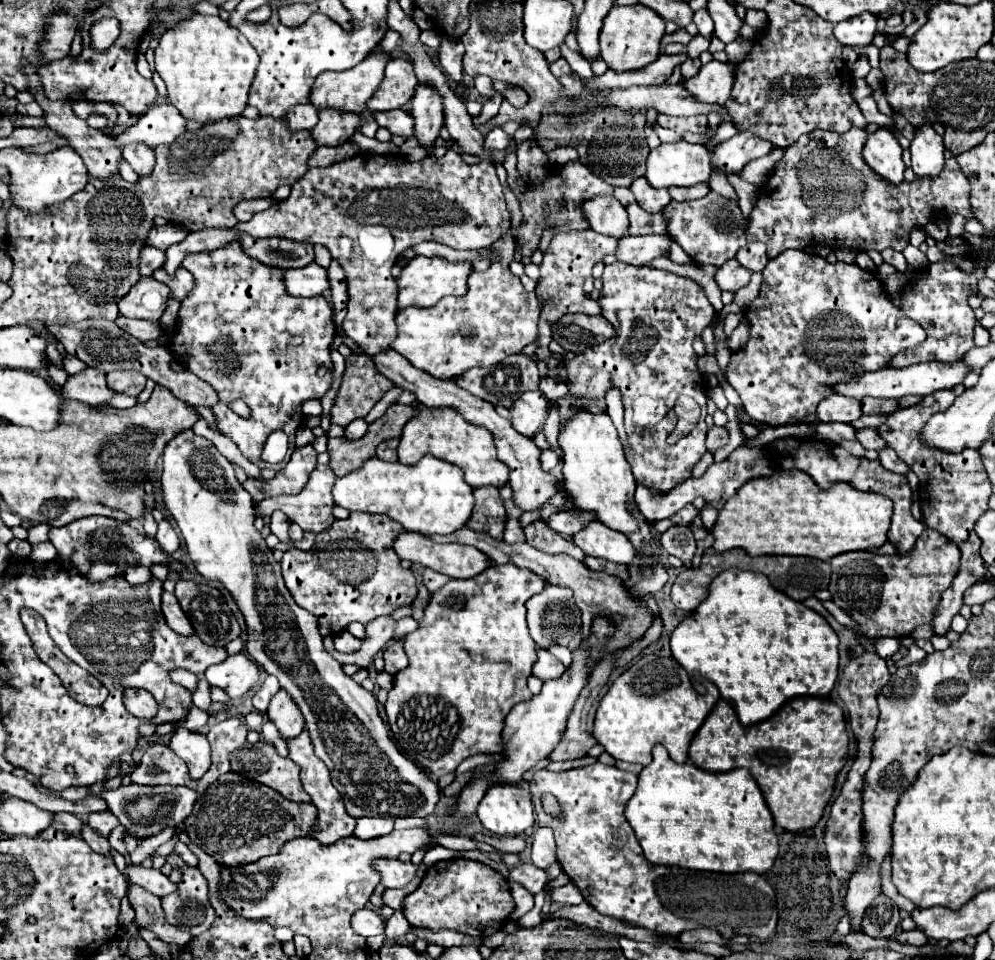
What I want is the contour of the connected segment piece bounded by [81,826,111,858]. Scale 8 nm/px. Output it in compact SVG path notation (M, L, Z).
M83 826L83 840L91 846L91 850L95 850L97 854L103 854L107 858L111 858L111 846L107 842L107 838L101 838L97 832L93 832L89 826Z

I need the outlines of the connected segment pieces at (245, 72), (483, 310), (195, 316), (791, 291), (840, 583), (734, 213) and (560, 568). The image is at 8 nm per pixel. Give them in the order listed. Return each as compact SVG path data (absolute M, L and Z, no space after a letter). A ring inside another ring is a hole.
M193 14L169 28L155 48L155 70L167 84L169 102L187 118L213 122L239 116L259 66L255 48L219 16Z
M509 232L503 234L495 248L503 258L493 262L485 272L473 272L467 282L467 294L459 298L447 296L431 308L409 306L401 310L397 314L399 336L391 348L405 356L415 368L429 372L435 378L453 378L475 366L495 366L537 340L541 304L537 294L525 292L519 278L509 270L515 252L513 236Z
M229 242L227 246L211 252L187 254L187 258L183 260L183 268L187 268L195 276L195 286L181 302L177 330L171 338L169 350L177 362L185 364L187 370L197 374L205 382L211 382L211 386L219 390L219 402L211 410L217 416L221 432L237 444L241 454L259 468L281 470L289 462L289 456L295 448L295 430L303 424L305 418L301 412L301 402L307 398L321 398L333 384L333 362L329 356L331 342L335 338L333 308L323 296L297 298L287 294L283 280L285 270L267 266L247 256L239 242ZM293 336L303 338L303 344L291 346L289 340ZM321 364L327 366L325 378L317 376L317 368ZM233 400L243 400L251 408L249 420L237 416L229 408L229 402ZM273 430L283 430L289 436L289 452L279 464L267 464L261 460L263 444Z
M785 250L769 260L763 270L761 292L745 310L751 338L743 350L731 354L725 370L727 382L739 392L741 404L753 420L771 426L799 424L809 414L815 414L821 400L837 394L833 384L881 370L891 364L897 352L915 348L925 340L923 326L905 316L901 308L893 306L883 282L873 274L875 272L863 270L857 264L831 264L825 258L803 250Z
M927 528L917 539L915 546L905 556L879 556L871 552L845 552L831 558L831 586L829 592L833 602L841 606L853 620L859 622L861 630L869 638L879 636L909 636L919 624L929 624L941 602L941 594L951 586L955 570L959 568L960 551L954 542L939 532Z
M711 190L707 196L699 200L685 200L685 202L671 200L661 214L667 222L669 236L693 258L693 262L721 266L723 262L727 262L737 254L737 240L745 240L747 232L745 216L739 210L731 208L739 208L739 202L727 200ZM705 208L715 208L715 210L707 210L709 214L705 214Z
M461 528L461 530L455 530L453 534L447 534L447 536L429 536L433 538L435 542L459 542L459 544L467 544L467 546L475 546L477 550L485 552L495 564L503 564L503 562L515 562L517 566L523 566L523 568L529 568L529 570L537 570L551 586L567 586L573 590L573 598L575 598L575 604L577 608L581 610L583 614L583 636L587 636L587 626L591 624L591 618L595 614L603 614L607 618L611 618L613 622L619 624L619 632L615 632L615 638L611 638L611 642L607 646L603 646L603 650L599 650L599 656L603 656L605 652L612 652L625 647L630 646L637 639L641 639L647 628L655 622L655 614L649 610L645 598L635 598L627 586L623 586L623 580L619 580L617 576L611 576L611 574L599 574L599 572L593 572L589 570L583 562L579 560L573 560L571 556L567 554L545 554L529 544L523 544L523 546L507 546L505 542L495 542L493 538L487 538L487 534L479 534L479 532L473 532L469 528Z

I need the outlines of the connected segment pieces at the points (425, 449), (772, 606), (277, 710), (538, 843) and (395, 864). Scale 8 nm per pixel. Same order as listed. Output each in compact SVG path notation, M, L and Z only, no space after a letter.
M421 408L415 418L411 418L403 426L403 436L399 440L397 456L403 464L415 464L423 454L433 454L435 458L447 460L463 470L465 482L469 486L503 486L509 478L507 466L499 462L495 452L495 440L491 434L477 426L467 422L455 408Z
M725 570L713 582L707 600L691 612L671 634L671 654L687 670L695 688L703 688L703 680L713 682L721 698L731 702L737 718L749 726L769 718L795 696L829 696L837 682L839 638L827 620L807 608L803 602L787 598L773 588L769 578L747 570Z
M283 688L271 698L267 716L275 722L275 726L281 732L281 738L285 738L285 740L299 736L301 730L305 728L305 720L303 720L299 706Z
M537 828L533 834L531 846L531 862L537 868L549 868L555 862L555 840L549 828Z
M379 860L375 862L375 870L379 870L385 888L403 888L415 878L417 866L399 860Z

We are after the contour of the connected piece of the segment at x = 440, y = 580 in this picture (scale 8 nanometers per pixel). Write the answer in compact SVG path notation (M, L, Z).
M425 570L425 574L423 574L423 584L429 588L429 592L437 592L441 586L445 586L447 582L449 582L451 578L449 576L443 576L443 574L439 574L439 572L435 572L435 570Z

